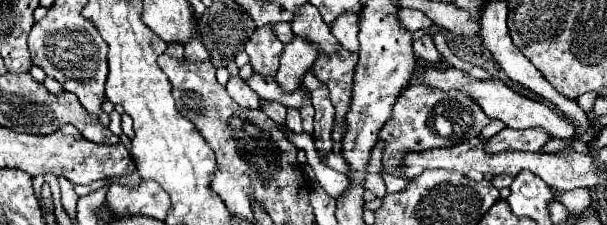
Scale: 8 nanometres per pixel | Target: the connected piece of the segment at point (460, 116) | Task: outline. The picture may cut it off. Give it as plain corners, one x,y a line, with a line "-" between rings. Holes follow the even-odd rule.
409,80
409,84
403,88
399,94
395,106
393,106
393,116
387,120
387,124
379,132
379,140
383,140
385,152
383,152
383,166
389,174
399,174
395,172
395,166
401,164
403,154
407,150
427,150
427,148
441,148
441,146
451,146
451,144
461,144
463,140
471,140
479,136
479,132
491,122
491,118
475,104
475,100
469,100
467,94
451,90
451,92
439,92
437,88
427,88
427,84
419,84
419,80
-
443,116
451,122
453,132
449,136
441,136
435,130
435,118

